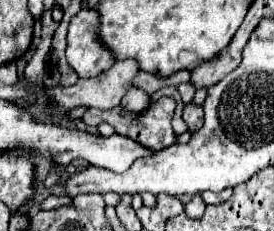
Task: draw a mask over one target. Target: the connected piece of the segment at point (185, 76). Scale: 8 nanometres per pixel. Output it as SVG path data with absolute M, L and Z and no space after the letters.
M141 72L139 76L135 76L135 82L133 82L133 88L141 88L145 94L153 94L157 92L159 88L163 86L177 86L179 82L189 82L191 78L191 72L177 72L175 76L171 78L155 78L153 74L147 74L147 72Z

